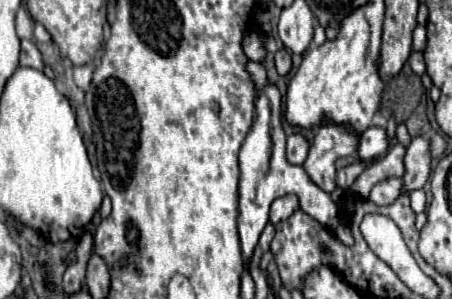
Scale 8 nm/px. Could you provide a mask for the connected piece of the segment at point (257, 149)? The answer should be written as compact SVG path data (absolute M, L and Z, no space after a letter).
M267 83L265 89L257 95L255 101L257 117L253 121L253 127L249 135L245 137L245 143L241 147L241 179L239 179L239 237L241 237L241 249L245 259L251 259L251 253L257 245L257 239L263 231L263 227L269 221L269 205L273 199L283 197L285 193L297 193L303 195L303 211L309 213L313 219L317 219L321 225L335 229L341 223L341 209L339 205L319 189L307 175L307 171L301 165L291 165L285 159L285 131L281 125L281 93L273 83Z

